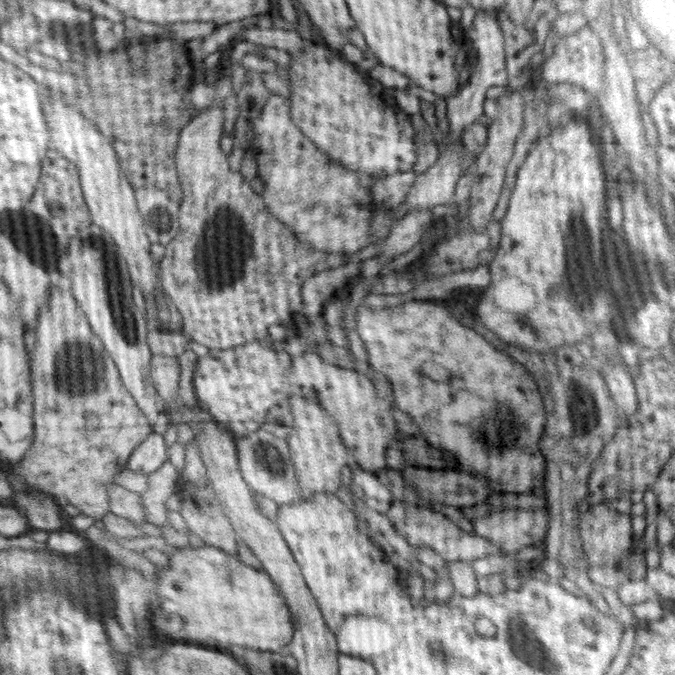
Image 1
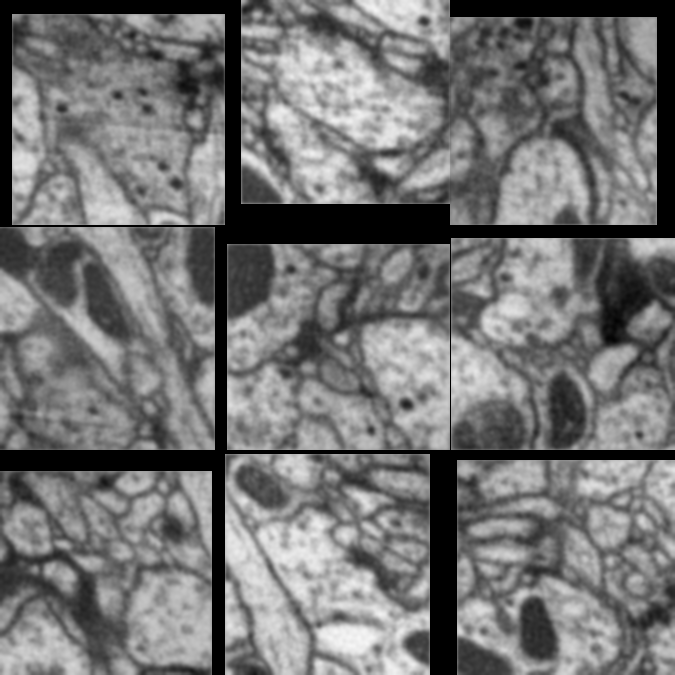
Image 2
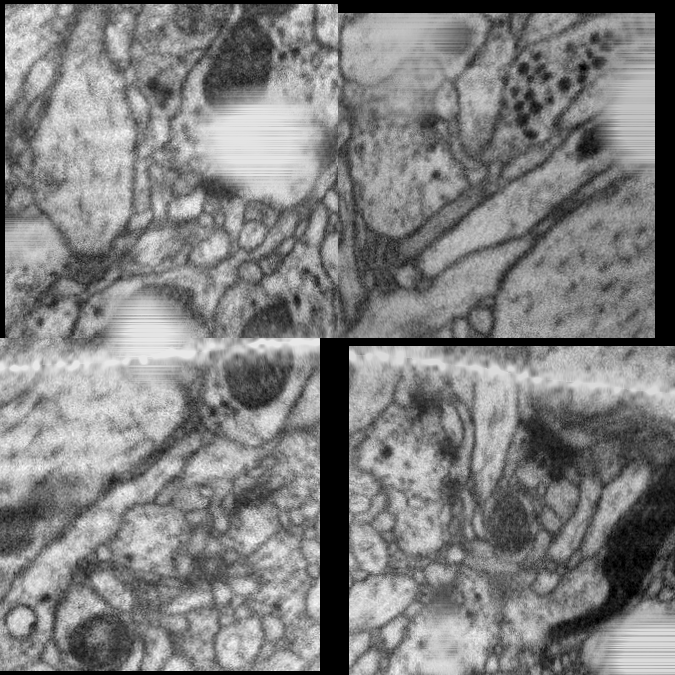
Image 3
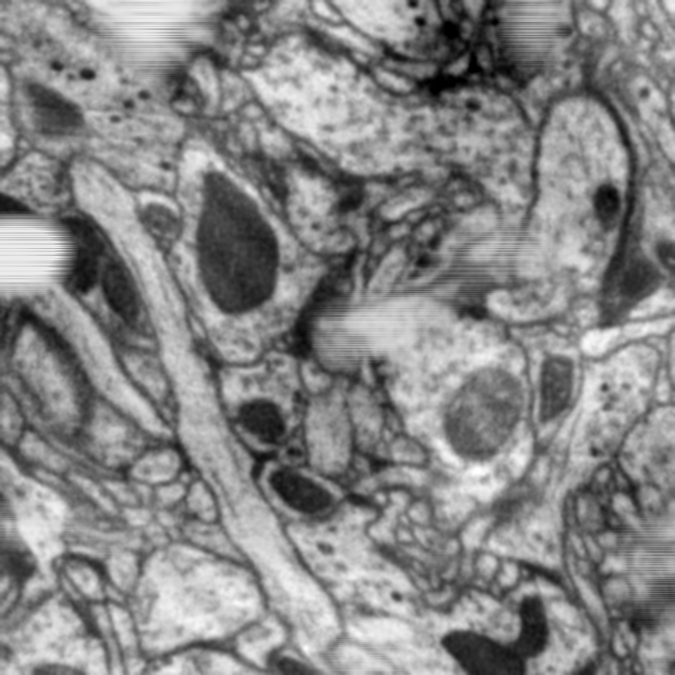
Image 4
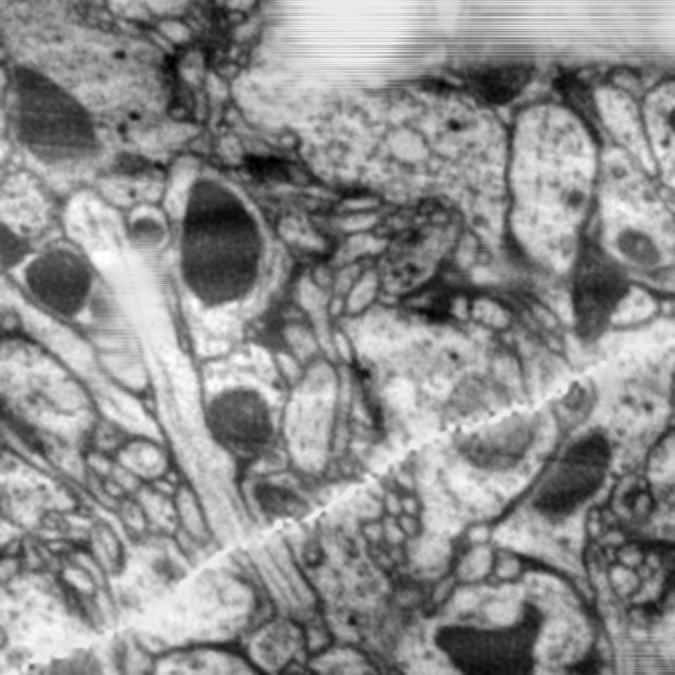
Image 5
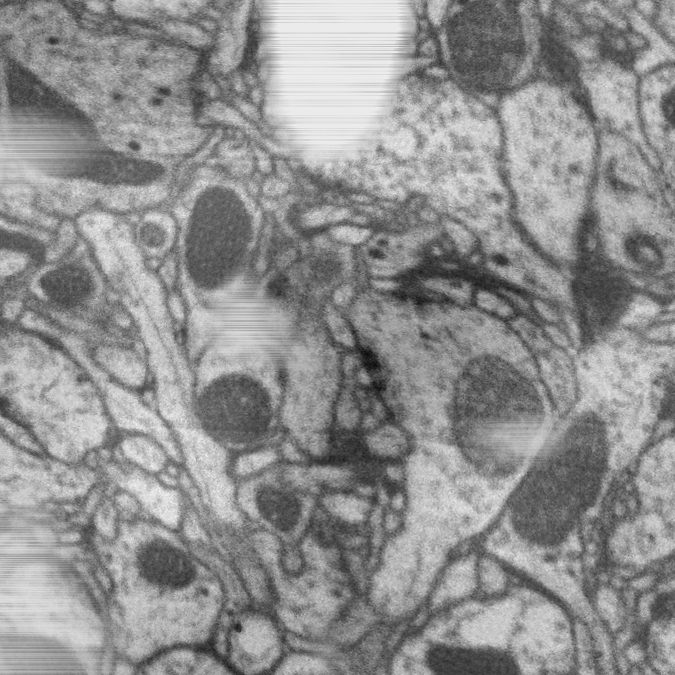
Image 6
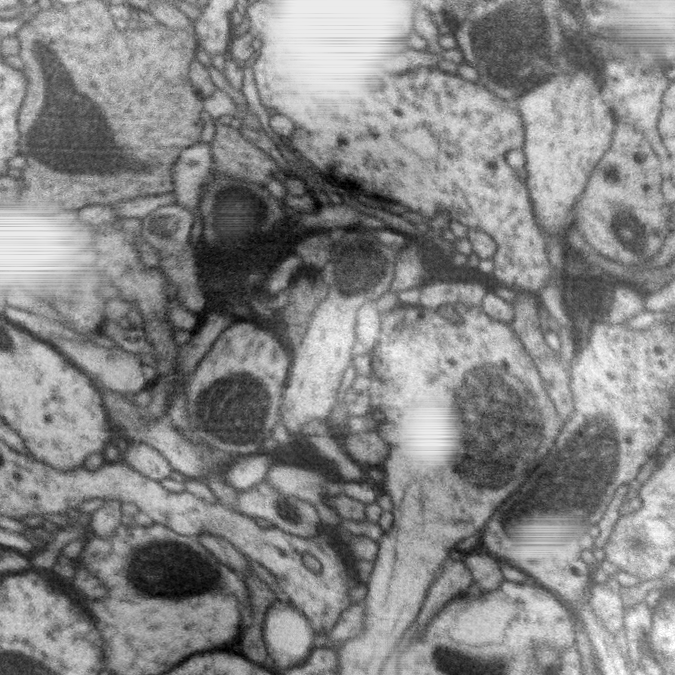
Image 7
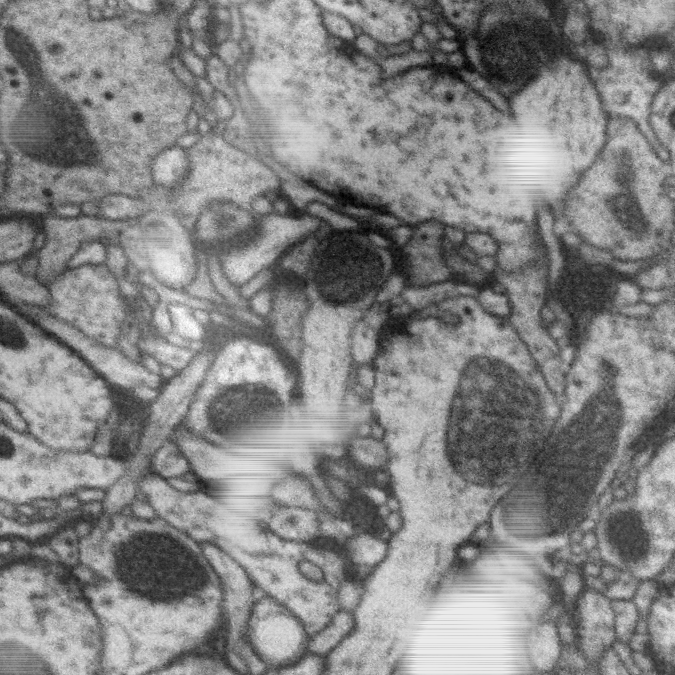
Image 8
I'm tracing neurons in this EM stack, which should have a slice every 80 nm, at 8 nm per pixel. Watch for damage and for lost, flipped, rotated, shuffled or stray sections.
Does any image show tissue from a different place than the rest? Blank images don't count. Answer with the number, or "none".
3

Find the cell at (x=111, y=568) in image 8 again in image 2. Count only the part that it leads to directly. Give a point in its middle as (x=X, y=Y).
(x=173, y=620)

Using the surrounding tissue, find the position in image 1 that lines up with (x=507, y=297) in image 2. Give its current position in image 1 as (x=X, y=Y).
(x=506, y=287)

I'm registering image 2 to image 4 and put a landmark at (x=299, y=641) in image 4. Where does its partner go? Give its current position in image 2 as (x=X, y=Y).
(x=272, y=658)

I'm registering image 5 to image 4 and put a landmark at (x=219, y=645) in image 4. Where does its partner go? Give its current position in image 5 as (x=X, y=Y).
(x=229, y=650)

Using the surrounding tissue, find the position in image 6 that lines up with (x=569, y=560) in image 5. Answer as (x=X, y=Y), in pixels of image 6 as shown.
(x=561, y=576)

